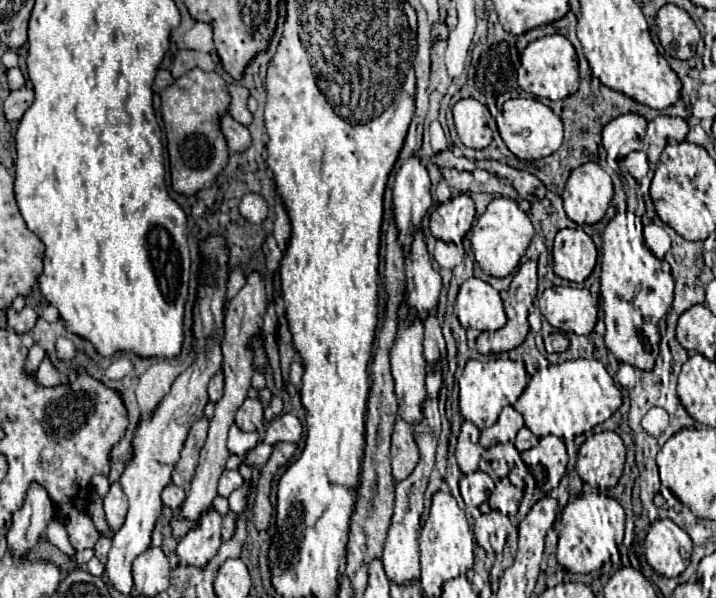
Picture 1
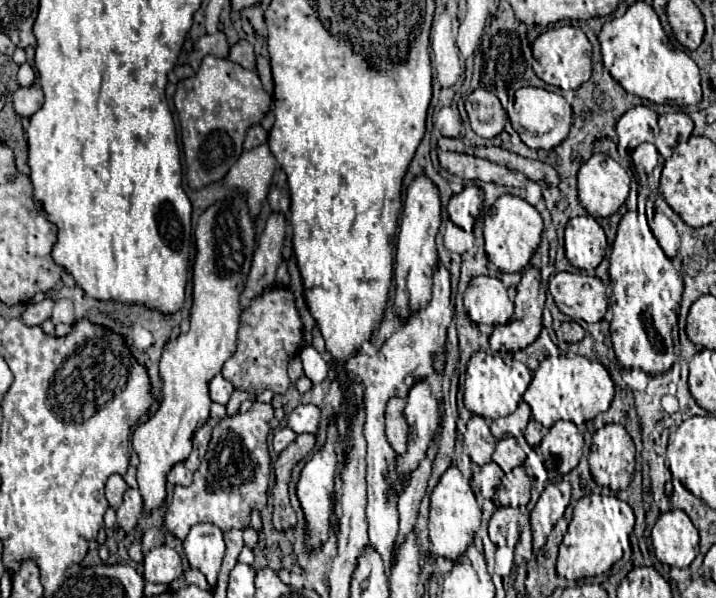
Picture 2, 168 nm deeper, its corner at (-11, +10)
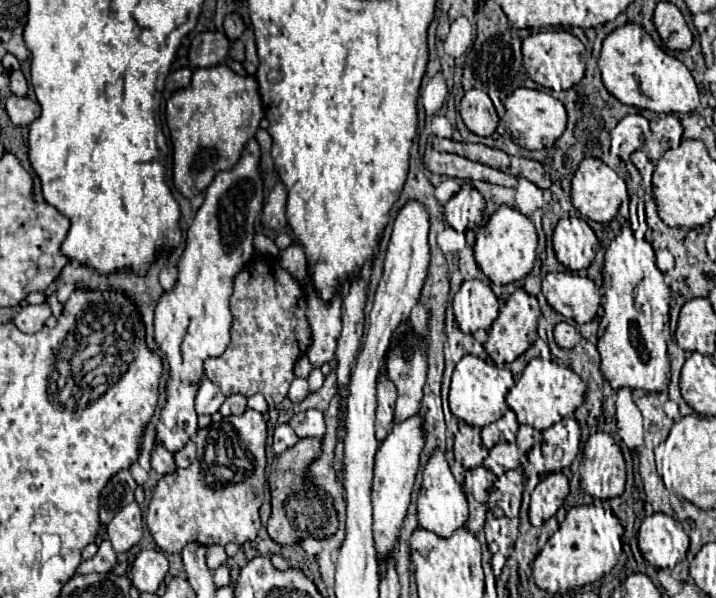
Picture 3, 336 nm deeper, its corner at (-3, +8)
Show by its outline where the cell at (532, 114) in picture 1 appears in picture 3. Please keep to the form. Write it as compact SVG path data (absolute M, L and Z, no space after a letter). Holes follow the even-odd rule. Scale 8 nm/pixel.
M531 88L515 90L511 98L507 98L505 102L505 110L507 110L507 126L511 130L511 140L527 150L551 148L567 126L565 106L557 98L541 90L531 90Z

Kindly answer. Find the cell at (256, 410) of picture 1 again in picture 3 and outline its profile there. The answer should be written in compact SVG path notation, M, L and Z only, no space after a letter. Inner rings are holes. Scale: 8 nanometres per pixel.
M247 410L241 416L227 416L221 422L211 422L207 428L197 430L191 438L197 448L197 460L189 468L177 468L175 474L167 474L157 482L151 504L147 508L147 528L163 552L181 552L187 542L203 542L203 546L229 542L241 546L255 540L261 520L259 506L263 500L265 486L265 444L267 444L267 424L263 416L255 410Z

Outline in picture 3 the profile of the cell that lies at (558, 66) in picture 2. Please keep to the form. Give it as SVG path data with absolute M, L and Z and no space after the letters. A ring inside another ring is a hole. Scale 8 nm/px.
M565 30L539 32L539 34L531 34L529 38L523 40L523 66L529 74L529 78L533 82L537 82L539 86L551 88L555 92L569 90L583 78L585 60L587 60L587 52L585 52L583 42Z

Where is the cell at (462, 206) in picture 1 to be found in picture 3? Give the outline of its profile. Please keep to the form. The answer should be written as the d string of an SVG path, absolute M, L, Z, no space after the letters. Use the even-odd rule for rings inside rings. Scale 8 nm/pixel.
M463 186L447 204L445 204L445 220L451 228L465 232L481 226L483 220L483 194L473 186Z

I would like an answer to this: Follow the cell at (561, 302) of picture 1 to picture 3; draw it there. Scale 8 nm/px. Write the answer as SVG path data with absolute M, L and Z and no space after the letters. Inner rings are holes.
M565 272L547 274L543 278L543 294L555 312L577 324L591 322L601 304L601 294L593 280Z

